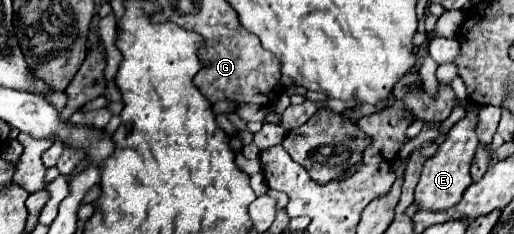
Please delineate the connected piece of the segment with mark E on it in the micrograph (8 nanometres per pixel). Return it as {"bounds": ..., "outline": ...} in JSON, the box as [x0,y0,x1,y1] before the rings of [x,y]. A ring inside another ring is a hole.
{"bounds":[414,112,478,212],"outline":[[[468,112],[460,122],[456,122],[450,128],[450,132],[446,134],[446,140],[438,148],[438,152],[426,160],[420,182],[414,190],[414,204],[418,206],[418,210],[436,210],[438,212],[438,210],[448,210],[460,202],[464,190],[472,184],[470,162],[472,162],[472,156],[478,146],[474,128],[476,128],[476,114]]]}

